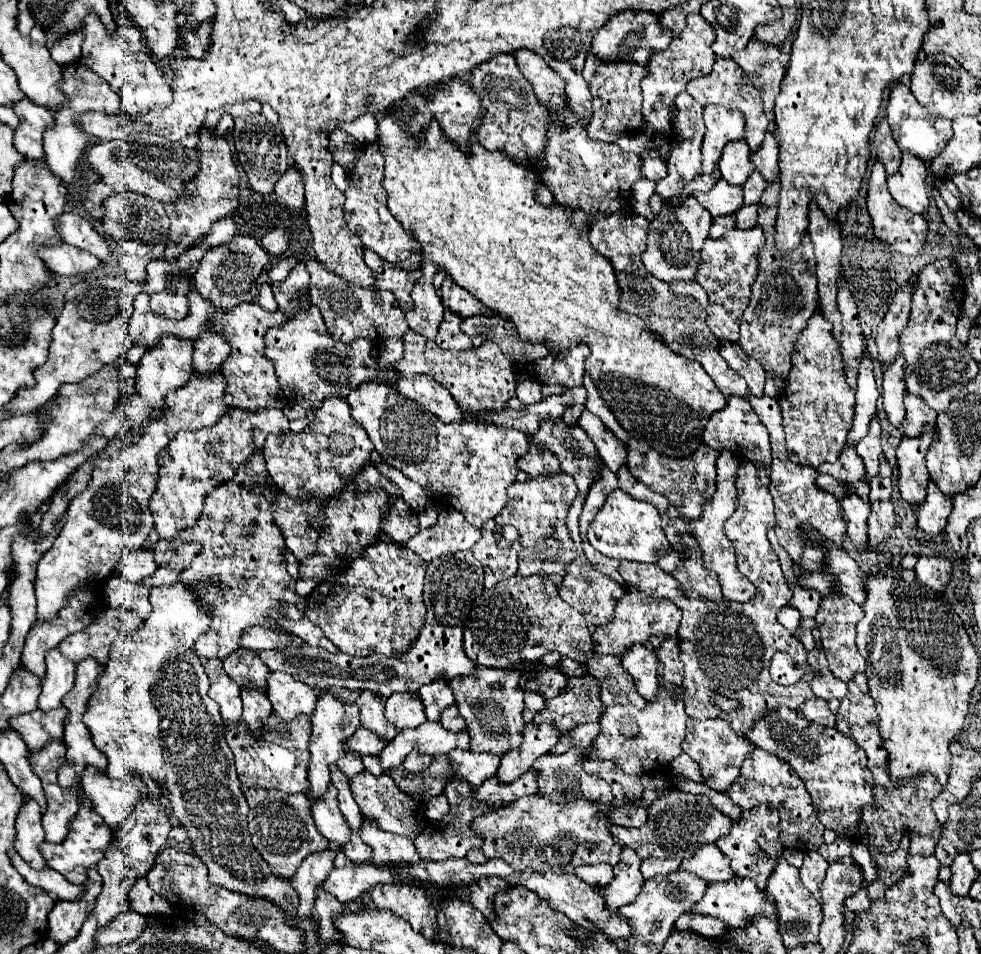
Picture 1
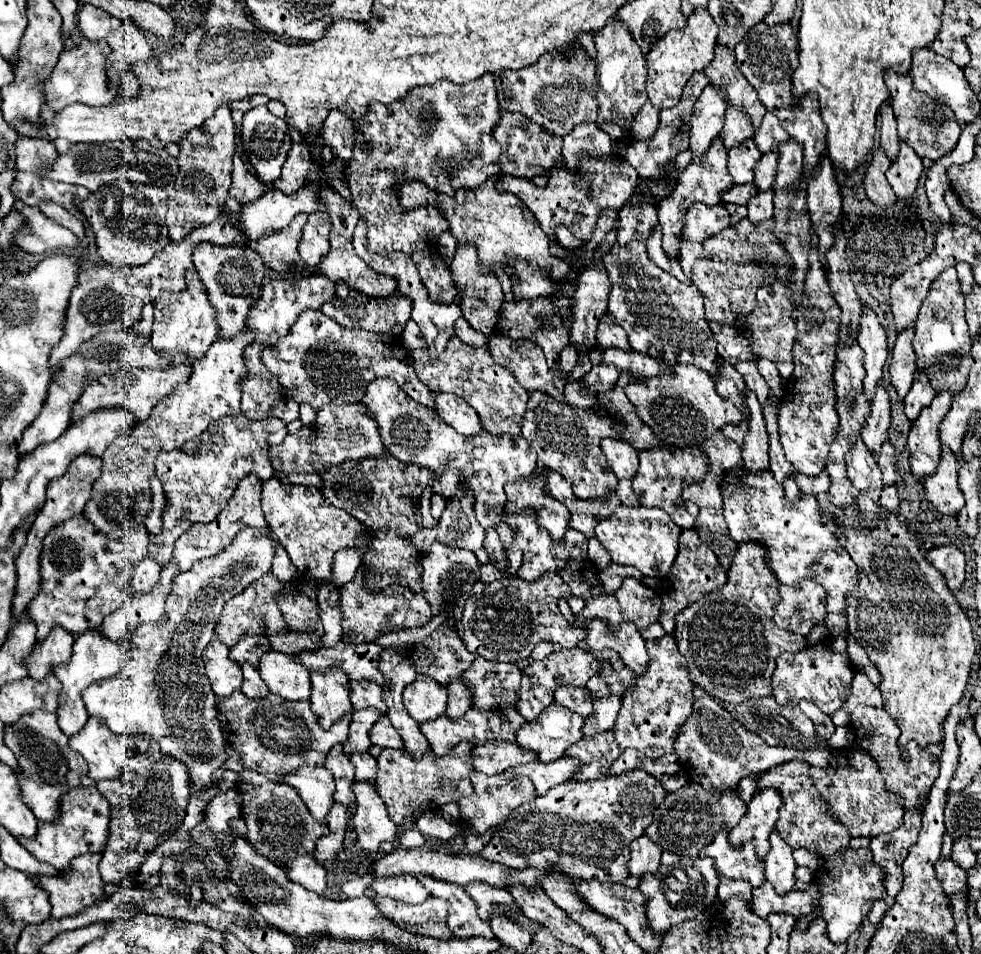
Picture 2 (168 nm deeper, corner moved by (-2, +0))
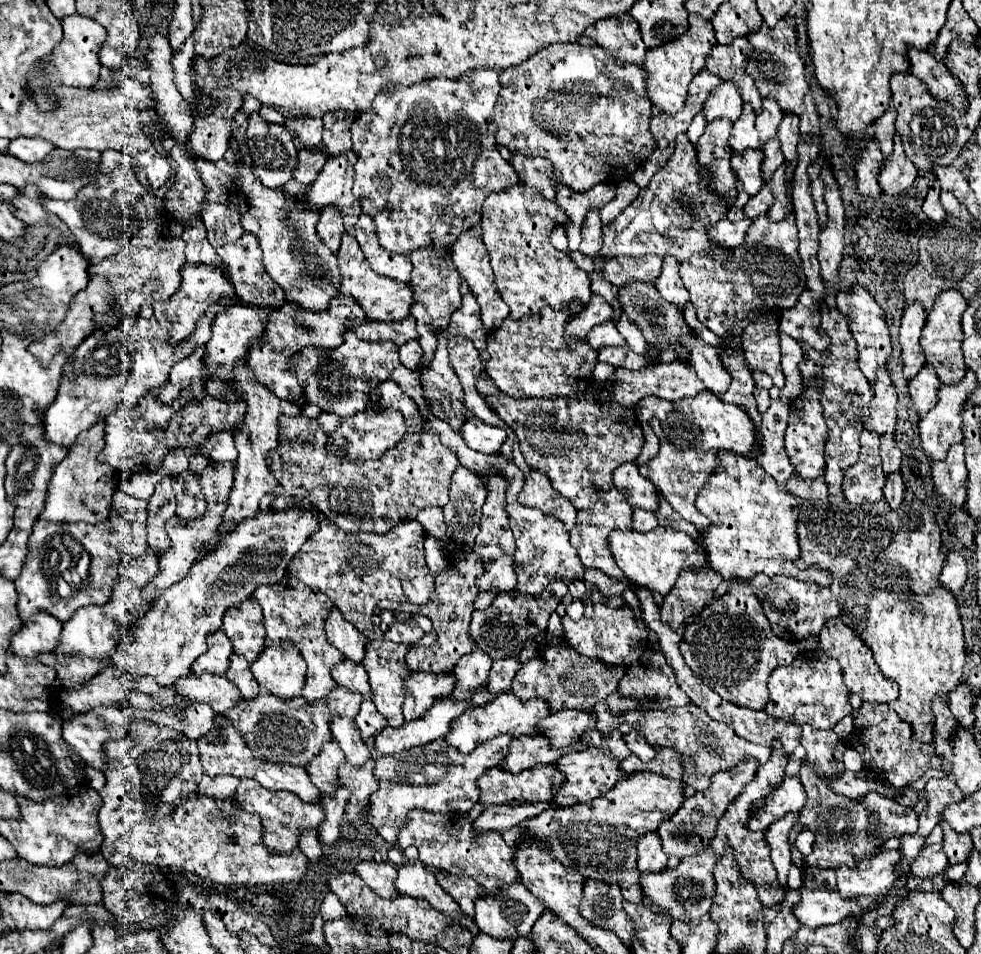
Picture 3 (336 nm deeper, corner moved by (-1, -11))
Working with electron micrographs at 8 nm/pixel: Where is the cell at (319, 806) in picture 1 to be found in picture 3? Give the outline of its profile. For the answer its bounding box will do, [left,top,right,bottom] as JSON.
[198,715,322,803]

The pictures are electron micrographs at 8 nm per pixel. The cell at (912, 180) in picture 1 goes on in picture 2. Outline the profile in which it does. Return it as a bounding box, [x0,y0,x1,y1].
[887,142,923,198]

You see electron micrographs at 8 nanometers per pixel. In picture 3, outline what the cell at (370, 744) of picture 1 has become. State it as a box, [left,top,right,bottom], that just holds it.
[374,687,494,755]

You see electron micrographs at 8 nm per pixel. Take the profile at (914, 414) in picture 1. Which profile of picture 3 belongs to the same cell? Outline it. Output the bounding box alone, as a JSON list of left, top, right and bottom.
[908,365,940,417]

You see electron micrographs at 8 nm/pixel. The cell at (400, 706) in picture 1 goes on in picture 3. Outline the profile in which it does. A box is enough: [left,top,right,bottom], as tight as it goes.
[404,673,454,721]

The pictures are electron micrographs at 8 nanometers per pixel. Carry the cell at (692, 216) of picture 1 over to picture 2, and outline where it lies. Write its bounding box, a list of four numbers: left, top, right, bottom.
[683,204,731,240]

